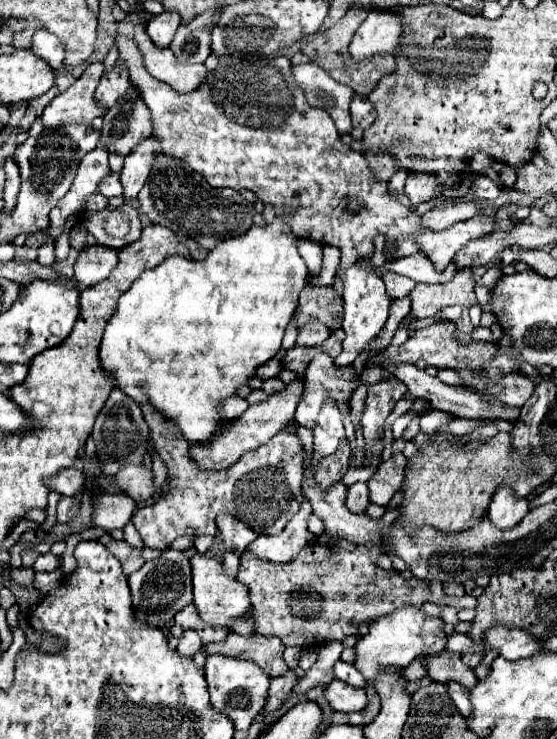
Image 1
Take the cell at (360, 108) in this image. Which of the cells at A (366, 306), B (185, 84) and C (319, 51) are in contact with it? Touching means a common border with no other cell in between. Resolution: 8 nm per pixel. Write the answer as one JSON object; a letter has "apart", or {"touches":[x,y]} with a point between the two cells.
{"A":"apart","B":"apart","C":{"touches":[361,95]}}

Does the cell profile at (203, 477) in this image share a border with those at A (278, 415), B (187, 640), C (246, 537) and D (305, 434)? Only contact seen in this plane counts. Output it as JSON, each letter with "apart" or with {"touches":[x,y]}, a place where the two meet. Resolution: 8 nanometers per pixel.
{"A":{"touches":[236,460]},"B":"apart","C":{"touches":[237,518]},"D":{"touches":[301,444]}}

